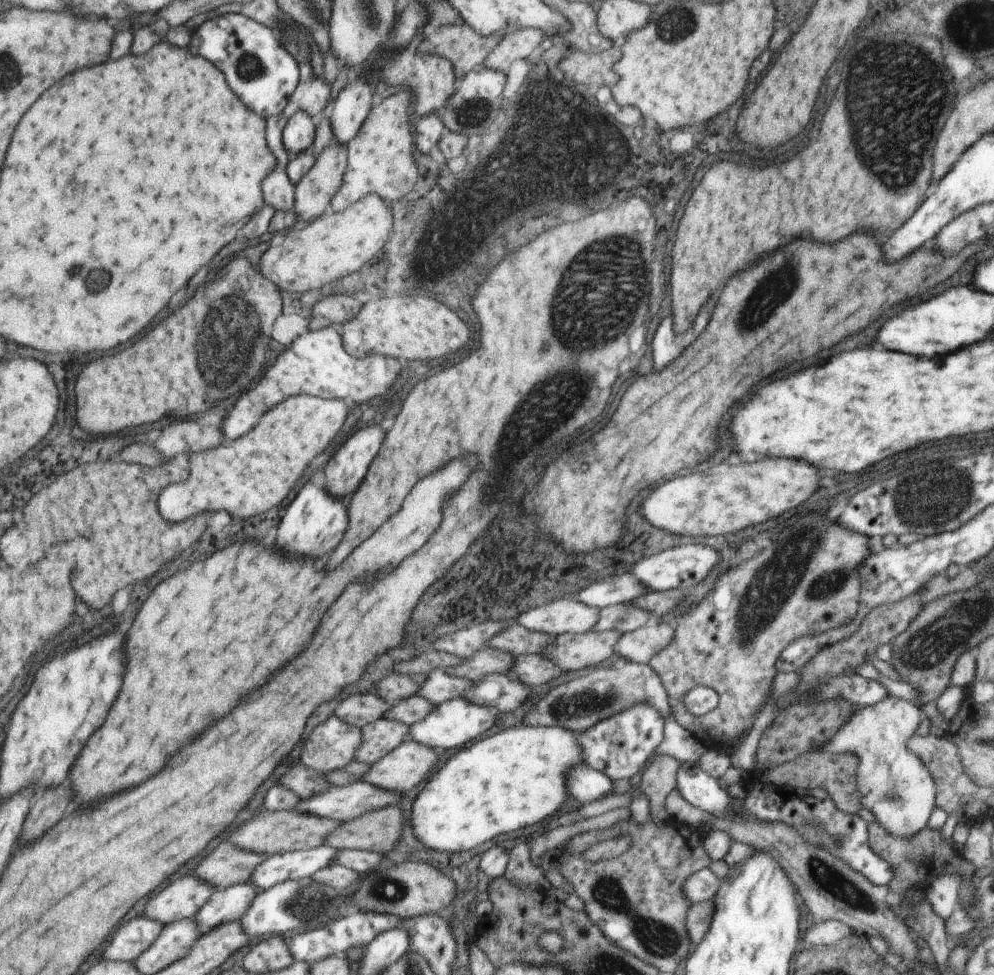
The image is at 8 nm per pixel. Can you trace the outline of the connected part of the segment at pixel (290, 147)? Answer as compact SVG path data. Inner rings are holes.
M296 111L296 114L288 119L282 138L290 159L306 150L311 150L316 129L311 116L304 111Z

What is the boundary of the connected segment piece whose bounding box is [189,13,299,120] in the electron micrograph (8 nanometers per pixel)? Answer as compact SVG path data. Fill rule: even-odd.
M228 13L212 20L198 20L193 25L192 54L218 62L234 86L234 94L262 118L278 116L286 108L299 83L299 64L281 47L275 32L252 16Z

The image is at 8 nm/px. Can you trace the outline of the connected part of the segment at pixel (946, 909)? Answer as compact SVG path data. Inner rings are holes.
M942 873L926 890L933 911L945 920L959 908L959 892L963 882L960 873Z

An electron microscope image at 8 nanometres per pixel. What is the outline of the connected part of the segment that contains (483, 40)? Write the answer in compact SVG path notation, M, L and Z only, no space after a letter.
M457 21L450 25L437 25L432 27L418 46L417 51L426 55L436 55L448 59L453 64L455 77L462 79L465 74L479 67L485 61L485 58L496 48L496 45L503 40L506 33L498 31L493 35L484 37L475 30L472 30L462 21Z

